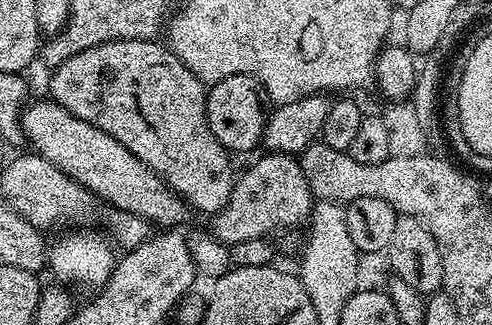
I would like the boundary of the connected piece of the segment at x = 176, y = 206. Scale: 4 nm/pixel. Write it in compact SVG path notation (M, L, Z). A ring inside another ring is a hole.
M51 99L30 100L21 110L21 131L26 142L33 144L32 152L55 164L67 176L73 177L102 202L110 201L114 210L146 217L157 227L181 227L187 214L187 202L147 163L135 159L119 139L111 139L107 131L83 123L67 107Z

